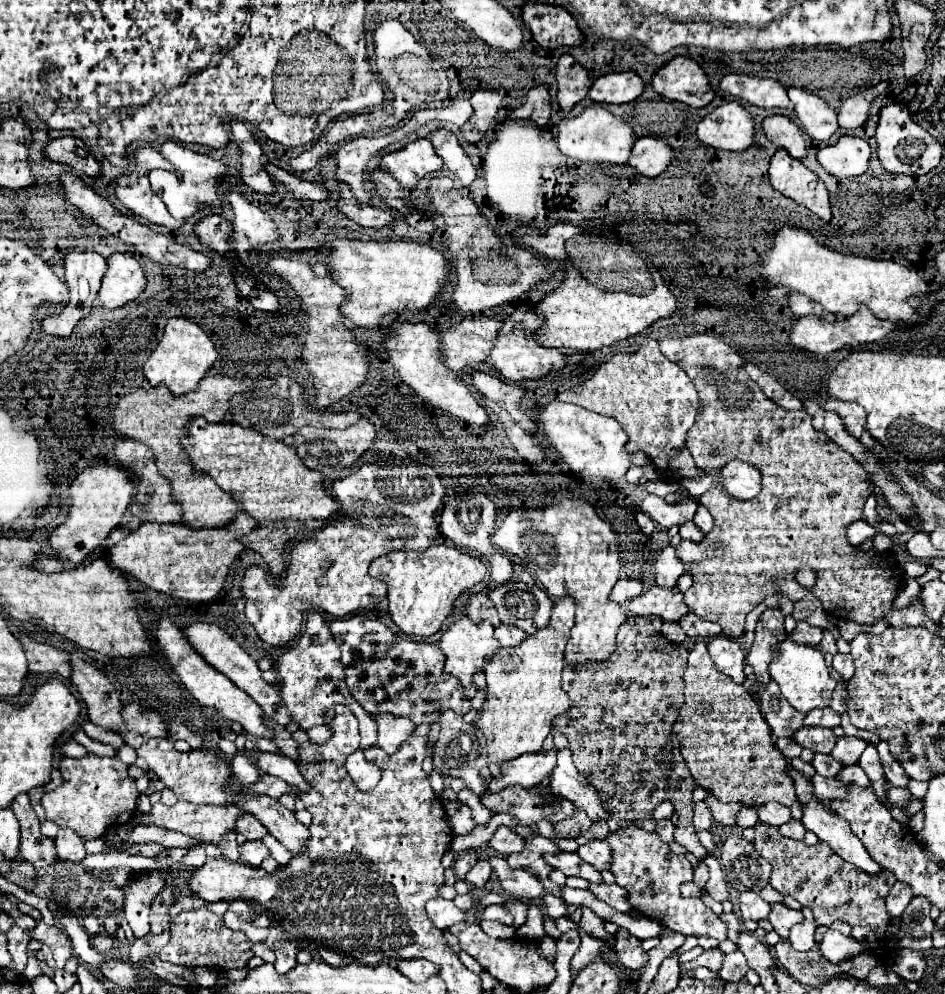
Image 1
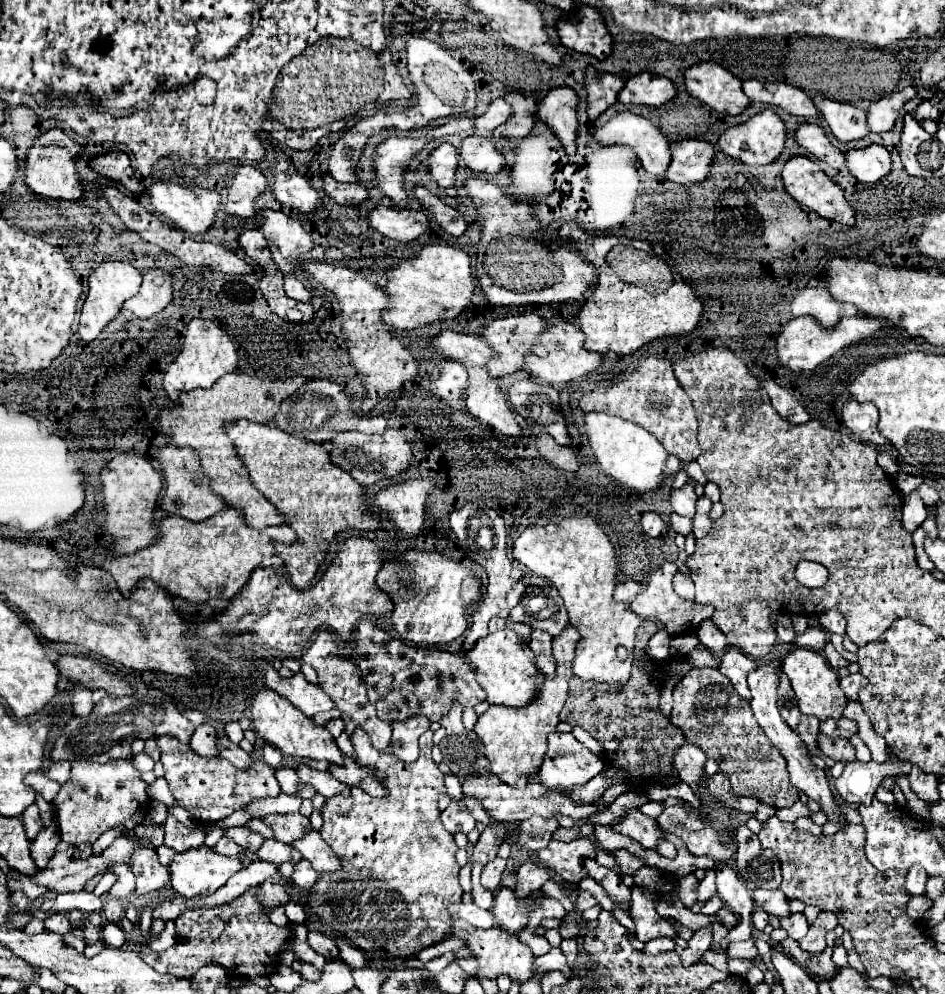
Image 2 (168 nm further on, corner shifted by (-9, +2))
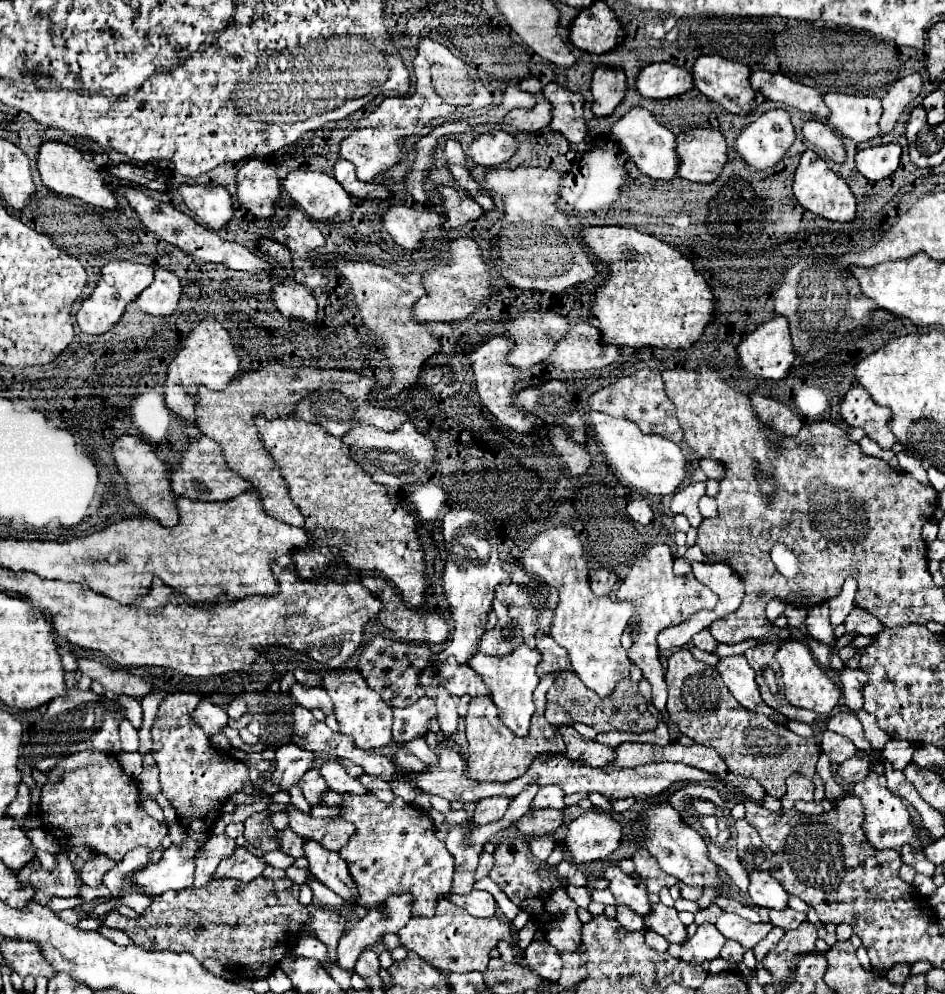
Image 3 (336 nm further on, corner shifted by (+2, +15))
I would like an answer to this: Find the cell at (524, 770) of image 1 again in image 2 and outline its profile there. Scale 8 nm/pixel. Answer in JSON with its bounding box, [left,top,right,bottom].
[539,734,605,788]

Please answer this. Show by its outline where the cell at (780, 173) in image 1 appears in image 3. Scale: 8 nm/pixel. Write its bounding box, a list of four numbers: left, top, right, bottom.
[794,151,856,221]

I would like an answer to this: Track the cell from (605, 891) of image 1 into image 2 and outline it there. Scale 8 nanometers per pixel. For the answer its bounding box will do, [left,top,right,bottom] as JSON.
[631,888,677,942]

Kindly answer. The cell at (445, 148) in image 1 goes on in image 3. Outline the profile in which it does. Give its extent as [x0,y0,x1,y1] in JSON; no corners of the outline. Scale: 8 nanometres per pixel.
[466,131,516,165]

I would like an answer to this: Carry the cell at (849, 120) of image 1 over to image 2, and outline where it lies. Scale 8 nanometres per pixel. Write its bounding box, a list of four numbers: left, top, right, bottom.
[867,86,917,132]

